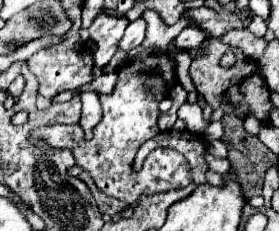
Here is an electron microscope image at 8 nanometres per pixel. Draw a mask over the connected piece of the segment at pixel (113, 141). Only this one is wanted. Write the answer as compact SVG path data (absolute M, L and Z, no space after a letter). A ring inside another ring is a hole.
M151 55L145 61L131 61L119 69L119 81L111 95L101 95L103 119L93 127L93 137L85 139L81 125L55 124L51 127L41 127L39 137L43 135L55 148L66 148L73 151L75 163L91 173L95 185L121 201L131 201L131 205L139 199L141 193L159 193L177 187L185 187L191 183L189 163L187 161L173 161L173 171L177 165L177 175L167 171L167 179L155 179L153 175L133 171L133 153L139 147L159 133L157 117L159 109L157 103L167 95L167 91L175 85L175 61L169 55ZM183 165L183 169L179 169Z

